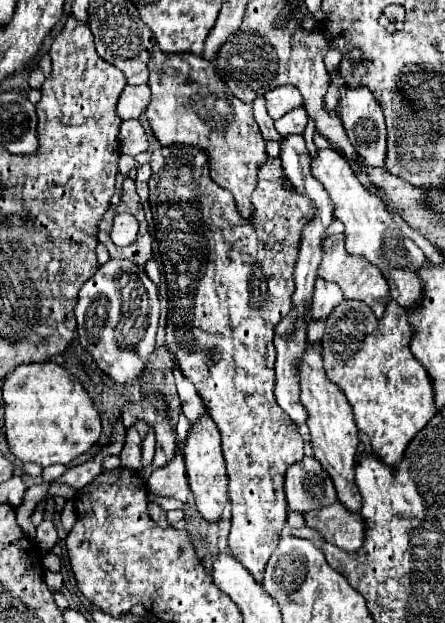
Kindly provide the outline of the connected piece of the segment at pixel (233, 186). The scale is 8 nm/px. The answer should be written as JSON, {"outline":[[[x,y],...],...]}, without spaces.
{"outline":[[[158,46],[150,58],[150,80],[152,100],[146,108],[150,126],[162,146],[194,146],[210,156],[210,178],[224,190],[232,192],[238,214],[246,220],[252,218],[254,204],[252,192],[258,180],[258,166],[266,162],[264,140],[258,124],[252,116],[252,104],[246,104],[230,90],[218,76],[214,66],[202,56],[164,54]]]}

